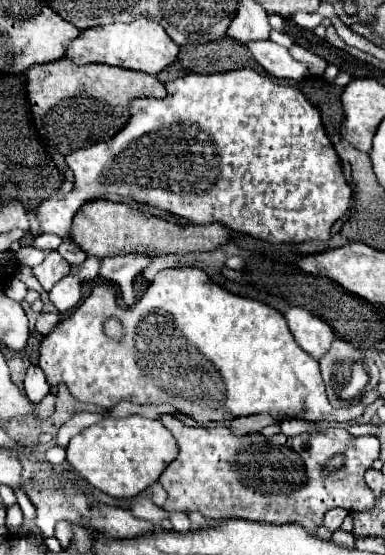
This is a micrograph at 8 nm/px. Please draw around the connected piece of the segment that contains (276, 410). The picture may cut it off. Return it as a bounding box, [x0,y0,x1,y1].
[39,267,365,425]

